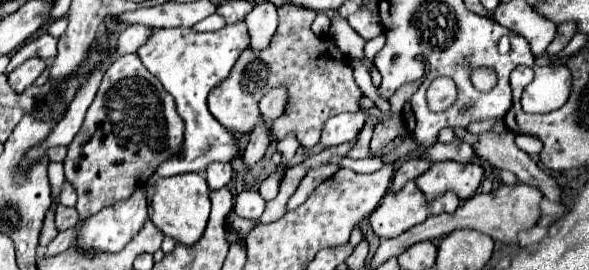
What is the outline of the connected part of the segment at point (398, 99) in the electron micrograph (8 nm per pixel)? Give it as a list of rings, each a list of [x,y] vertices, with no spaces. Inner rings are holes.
[[[418,80],[415,82],[406,83],[402,85],[389,98],[388,101],[389,101],[392,113],[402,112],[405,103],[408,101],[408,99],[411,98],[412,94],[414,94],[417,91],[421,82],[422,82],[421,80]]]

